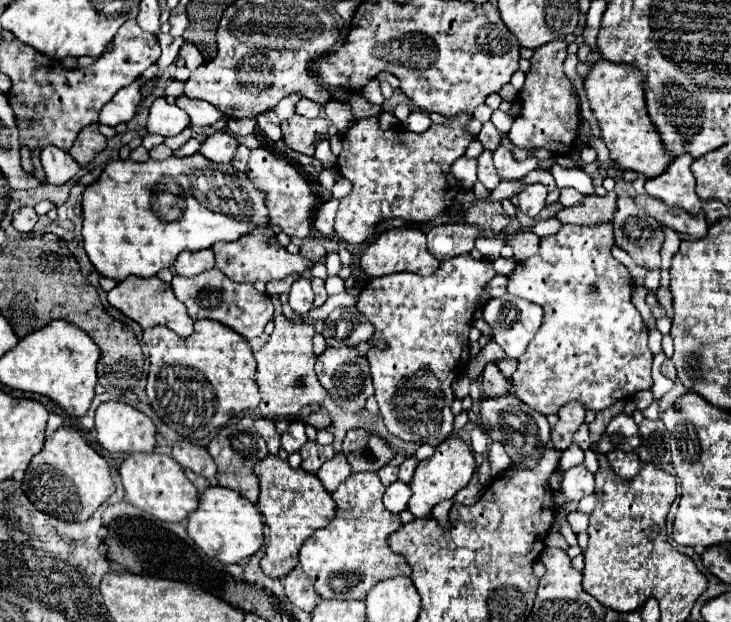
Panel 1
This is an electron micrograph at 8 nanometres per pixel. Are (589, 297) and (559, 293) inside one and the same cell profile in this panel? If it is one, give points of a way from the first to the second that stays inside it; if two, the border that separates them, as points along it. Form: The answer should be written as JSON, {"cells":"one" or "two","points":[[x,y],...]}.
{"cells":"one","points":[[584,299]]}

